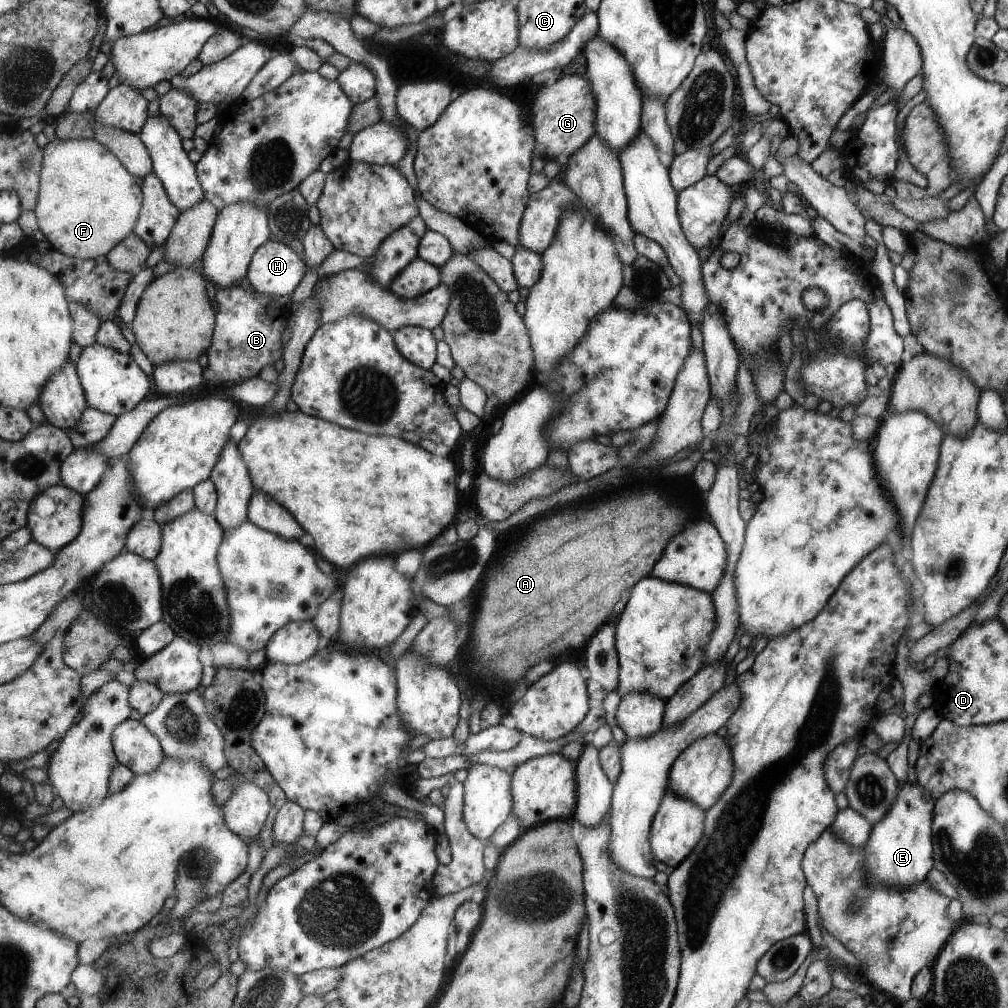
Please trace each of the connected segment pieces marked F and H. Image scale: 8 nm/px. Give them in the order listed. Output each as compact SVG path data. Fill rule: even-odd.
M59 139L45 146L43 170L41 171L40 200L35 214L47 241L67 256L91 260L107 256L125 237L139 218L141 192L125 165L105 144L97 139Z
M267 240L257 247L246 275L259 294L285 296L292 294L305 274L305 264L288 245Z

